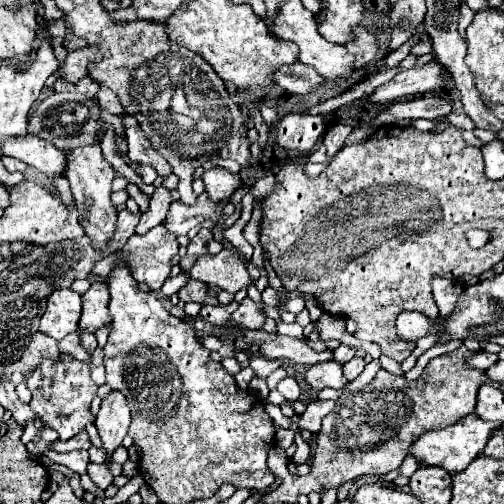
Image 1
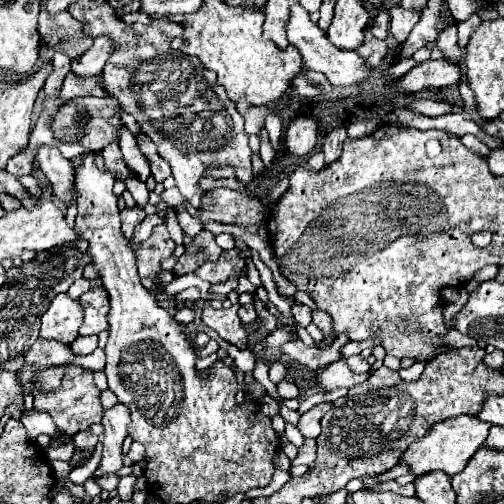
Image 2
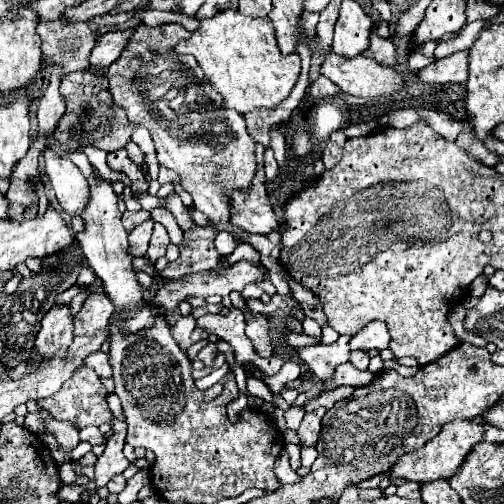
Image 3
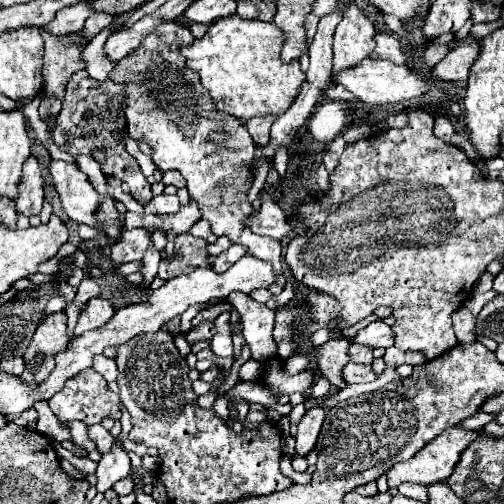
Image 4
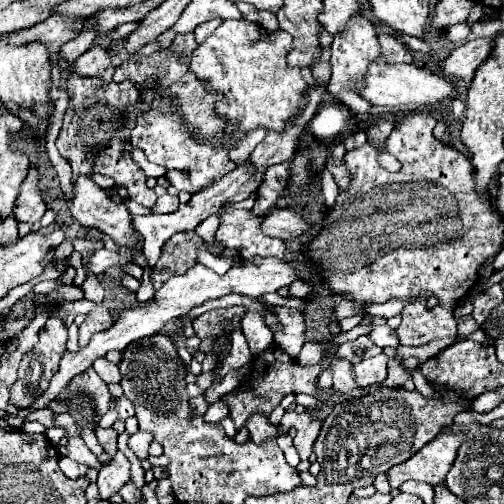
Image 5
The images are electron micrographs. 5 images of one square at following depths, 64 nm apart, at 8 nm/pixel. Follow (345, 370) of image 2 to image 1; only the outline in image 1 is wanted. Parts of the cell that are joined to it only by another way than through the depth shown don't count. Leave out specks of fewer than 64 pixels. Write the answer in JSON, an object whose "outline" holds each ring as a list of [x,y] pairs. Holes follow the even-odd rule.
{"outline":[[[322,362],[316,364],[312,368],[308,368],[304,380],[314,388],[314,390],[322,390],[326,386],[330,388],[342,388],[346,382],[344,374],[342,374],[342,366],[338,362]]]}

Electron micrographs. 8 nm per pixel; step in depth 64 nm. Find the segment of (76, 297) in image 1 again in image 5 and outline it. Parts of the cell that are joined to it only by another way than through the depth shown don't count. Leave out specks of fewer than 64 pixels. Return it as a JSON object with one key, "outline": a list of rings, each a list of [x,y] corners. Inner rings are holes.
{"outline":[[[50,316],[38,334],[38,344],[20,362],[18,380],[14,382],[14,400],[10,400],[14,406],[28,404],[48,388],[66,350],[66,338],[64,320]]]}

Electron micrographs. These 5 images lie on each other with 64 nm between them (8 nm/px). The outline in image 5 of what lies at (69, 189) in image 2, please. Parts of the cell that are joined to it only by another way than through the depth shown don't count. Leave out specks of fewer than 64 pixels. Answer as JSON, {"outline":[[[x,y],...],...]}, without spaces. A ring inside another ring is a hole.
{"outline":[[[78,176],[72,182],[68,210],[80,226],[98,228],[120,246],[136,244],[126,204],[114,204],[90,176]]]}

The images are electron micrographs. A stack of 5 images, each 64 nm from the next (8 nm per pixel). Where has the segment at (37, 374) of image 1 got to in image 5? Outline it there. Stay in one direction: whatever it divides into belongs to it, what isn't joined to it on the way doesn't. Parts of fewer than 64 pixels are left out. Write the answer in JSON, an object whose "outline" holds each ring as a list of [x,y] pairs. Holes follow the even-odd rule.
{"outline":[[[88,368],[88,372],[82,372],[80,376],[72,378],[68,388],[58,394],[56,402],[68,406],[74,396],[84,394],[90,400],[92,412],[94,412],[94,422],[98,422],[110,408],[118,408],[118,418],[126,420],[128,416],[134,416],[134,406],[126,398],[114,398],[108,392],[106,382],[96,374],[94,368]]]}

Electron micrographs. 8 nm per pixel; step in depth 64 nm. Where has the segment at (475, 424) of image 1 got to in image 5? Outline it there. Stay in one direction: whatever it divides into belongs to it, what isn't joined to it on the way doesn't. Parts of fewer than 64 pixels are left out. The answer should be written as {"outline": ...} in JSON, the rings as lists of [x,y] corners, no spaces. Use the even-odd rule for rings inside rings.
{"outline":[[[440,432],[412,458],[402,464],[396,464],[390,472],[386,472],[390,486],[398,488],[406,480],[426,482],[432,486],[444,482],[444,476],[450,472],[462,440],[464,432]]]}

